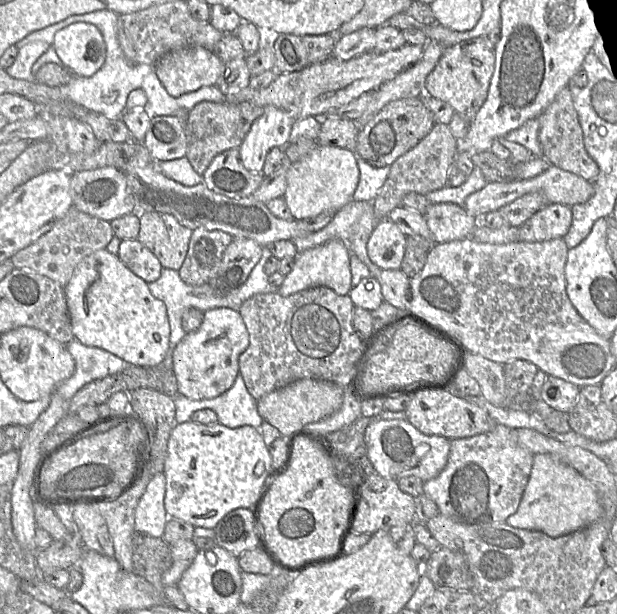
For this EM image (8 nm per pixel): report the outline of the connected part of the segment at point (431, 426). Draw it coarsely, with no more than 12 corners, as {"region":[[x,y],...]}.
{"region":[[424,390],[405,410],[425,435],[492,431],[486,410],[447,390]]}

